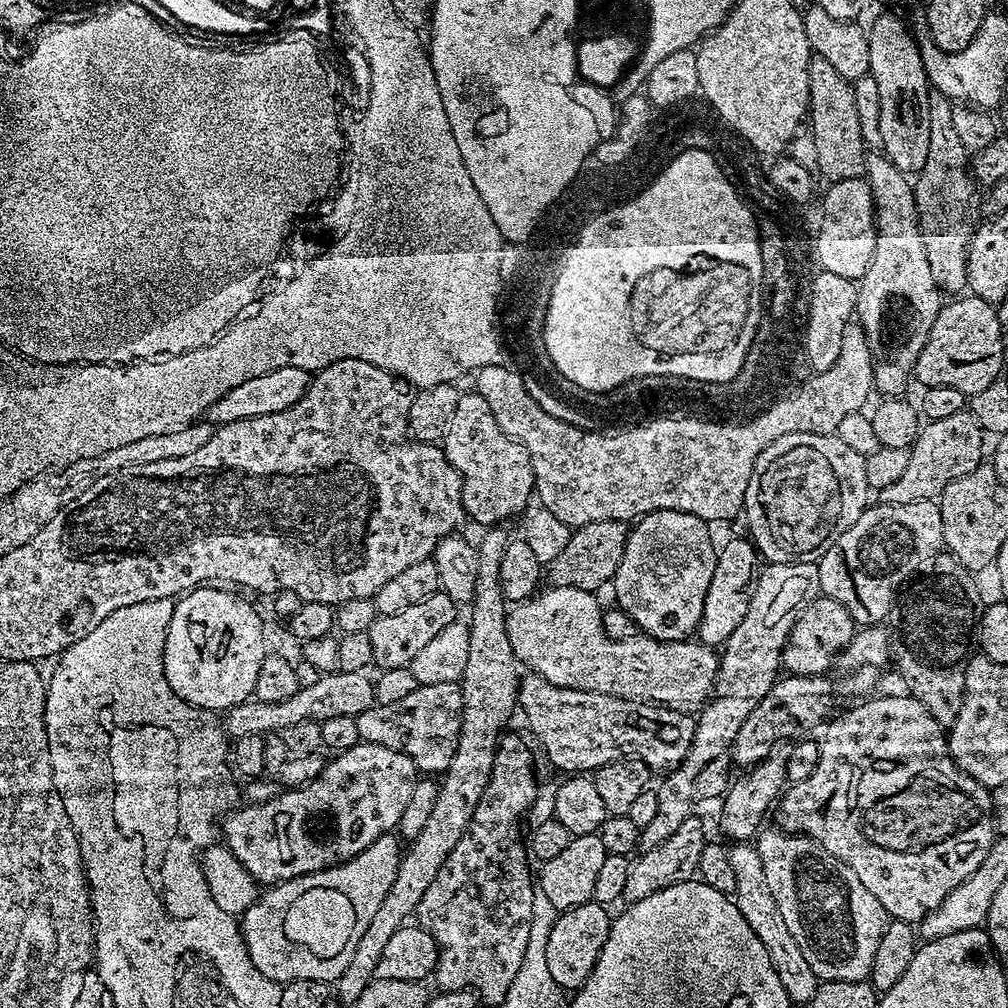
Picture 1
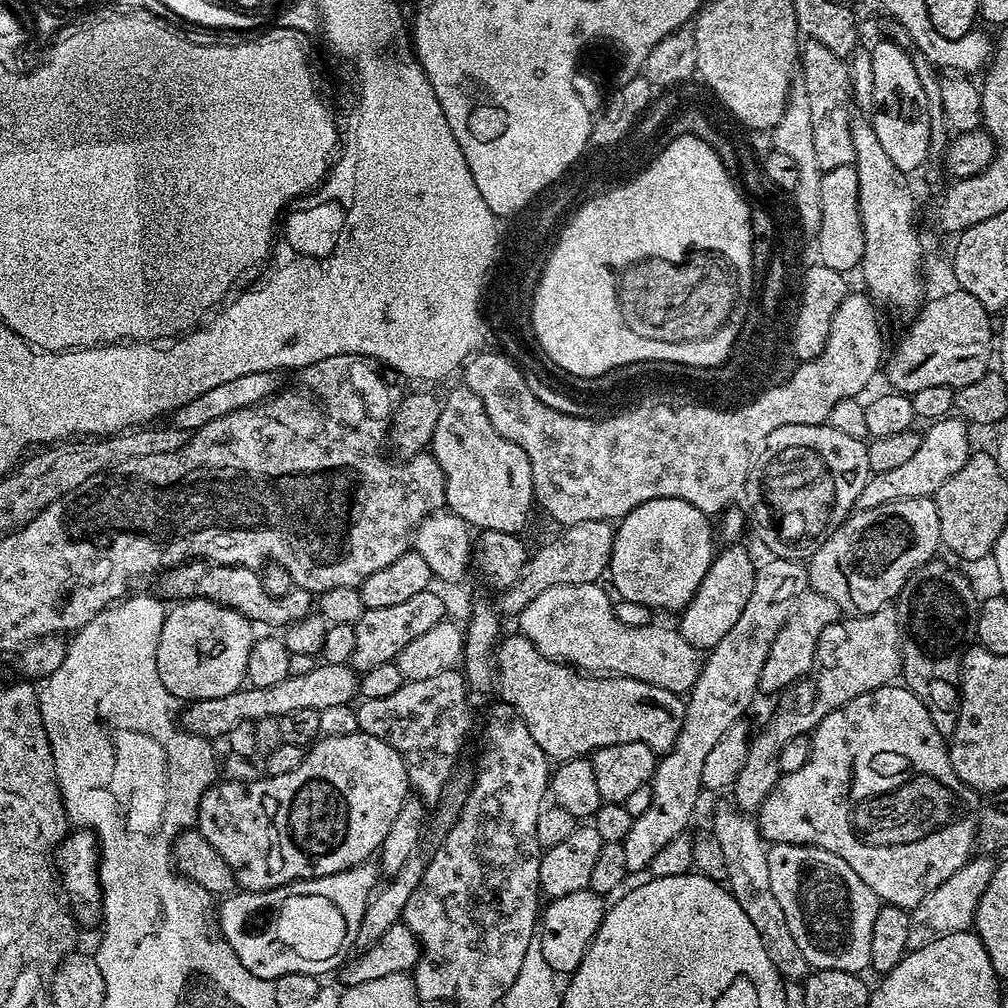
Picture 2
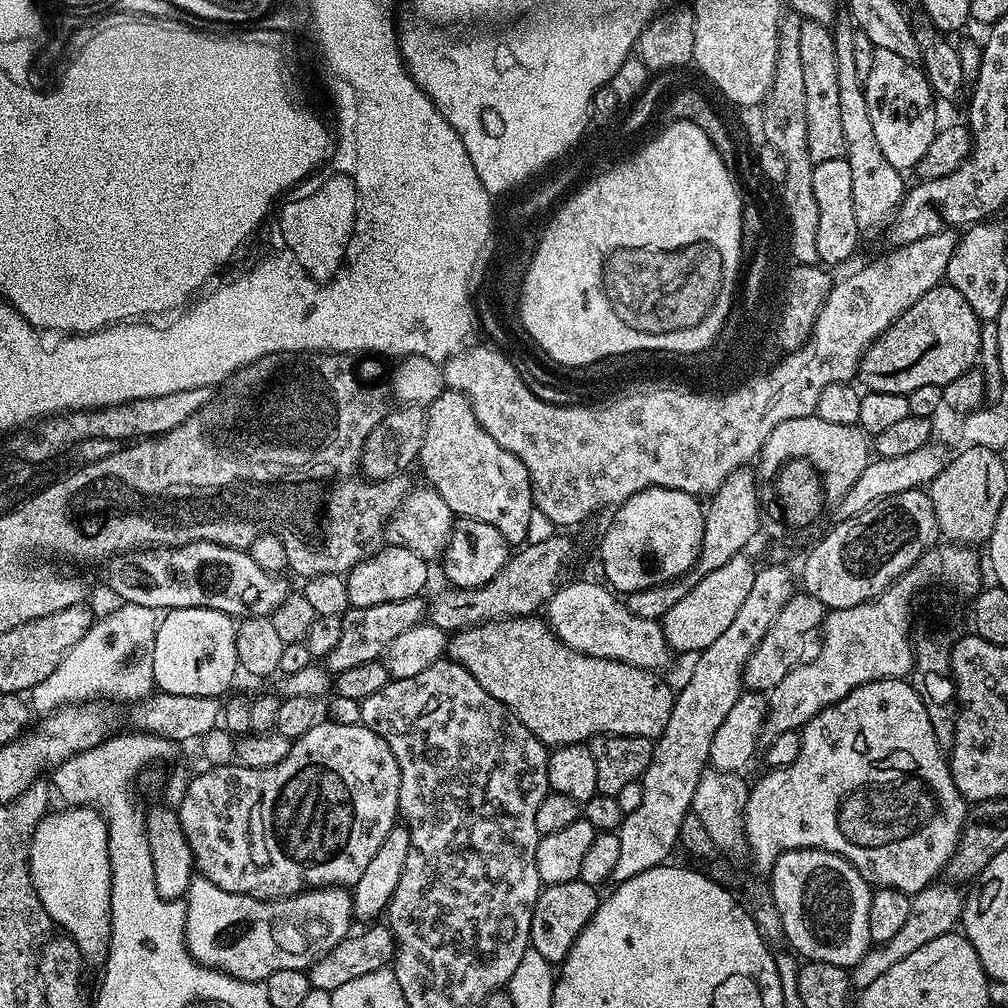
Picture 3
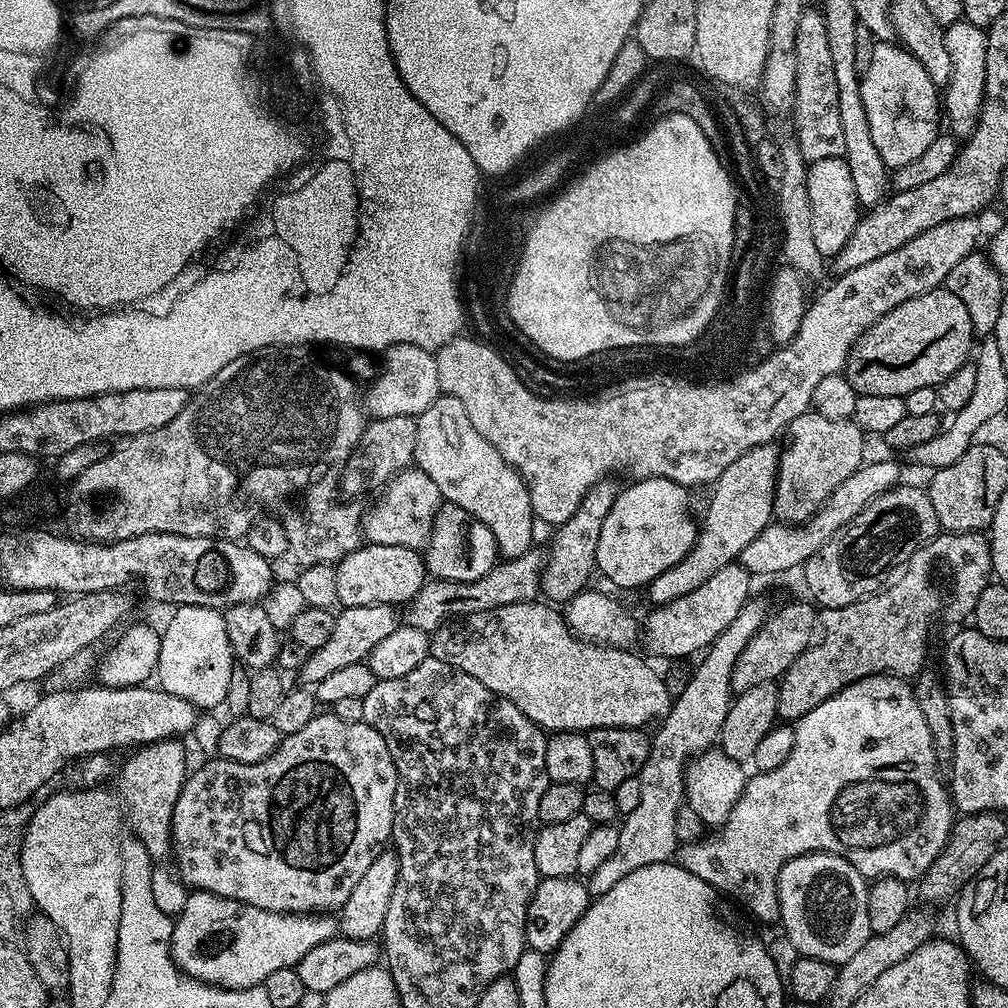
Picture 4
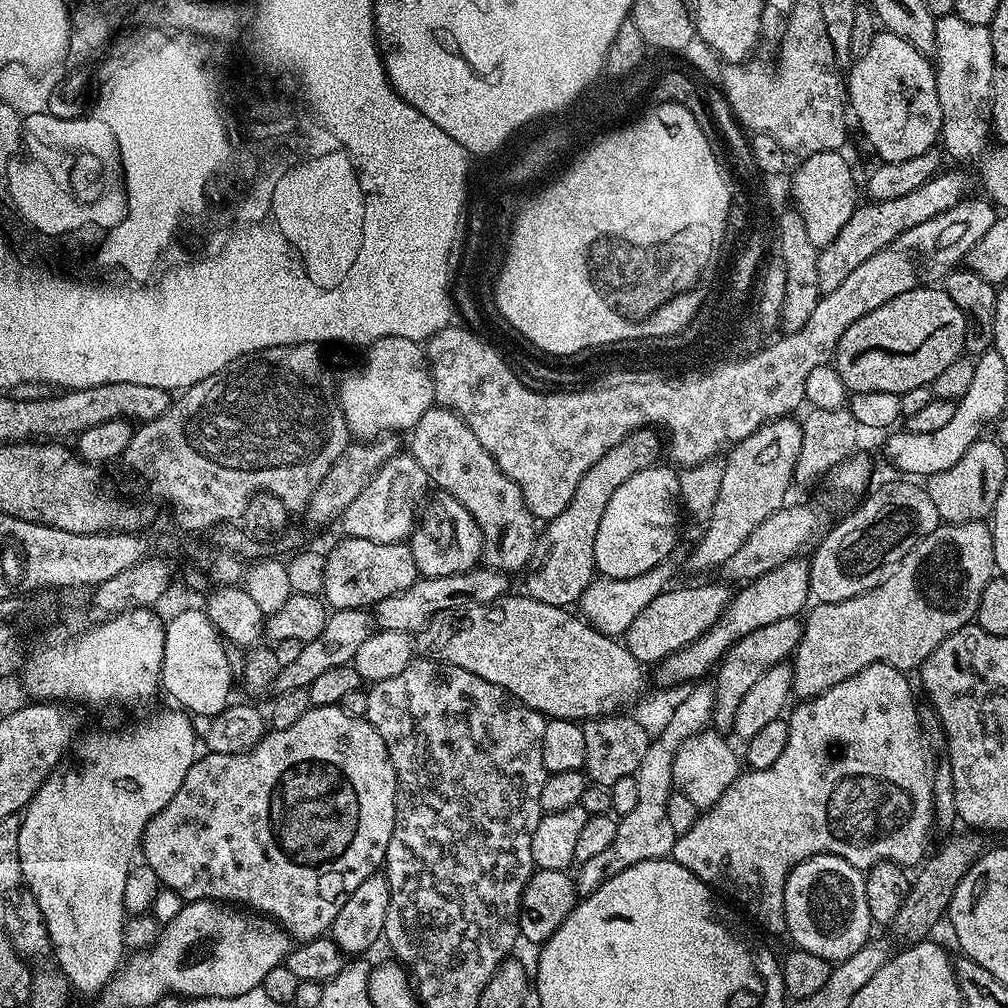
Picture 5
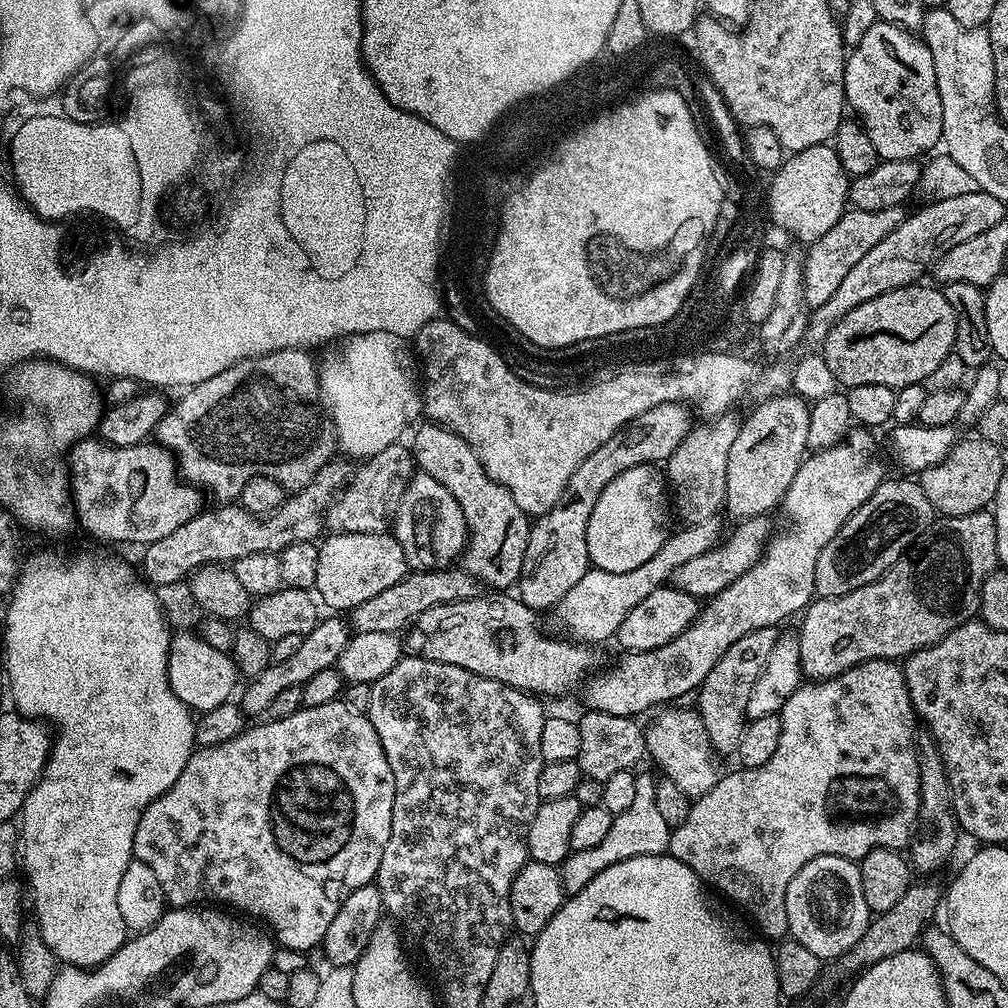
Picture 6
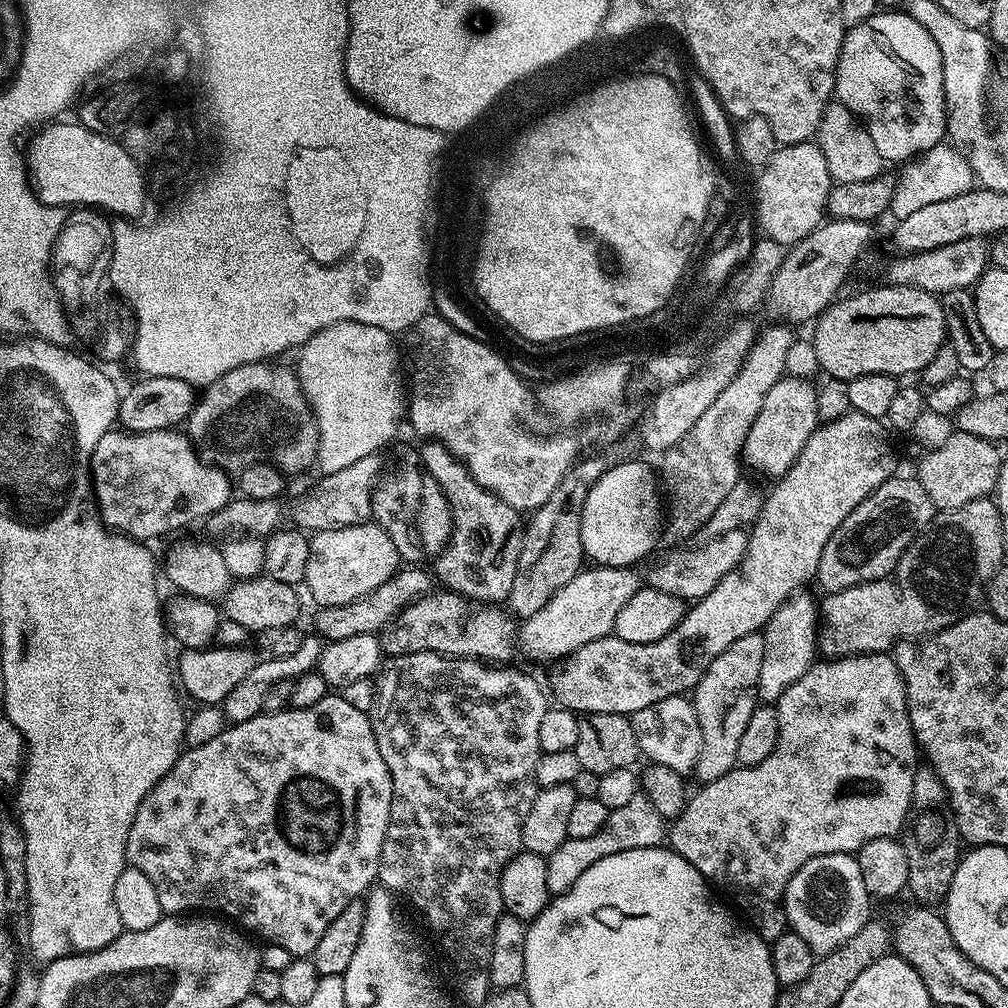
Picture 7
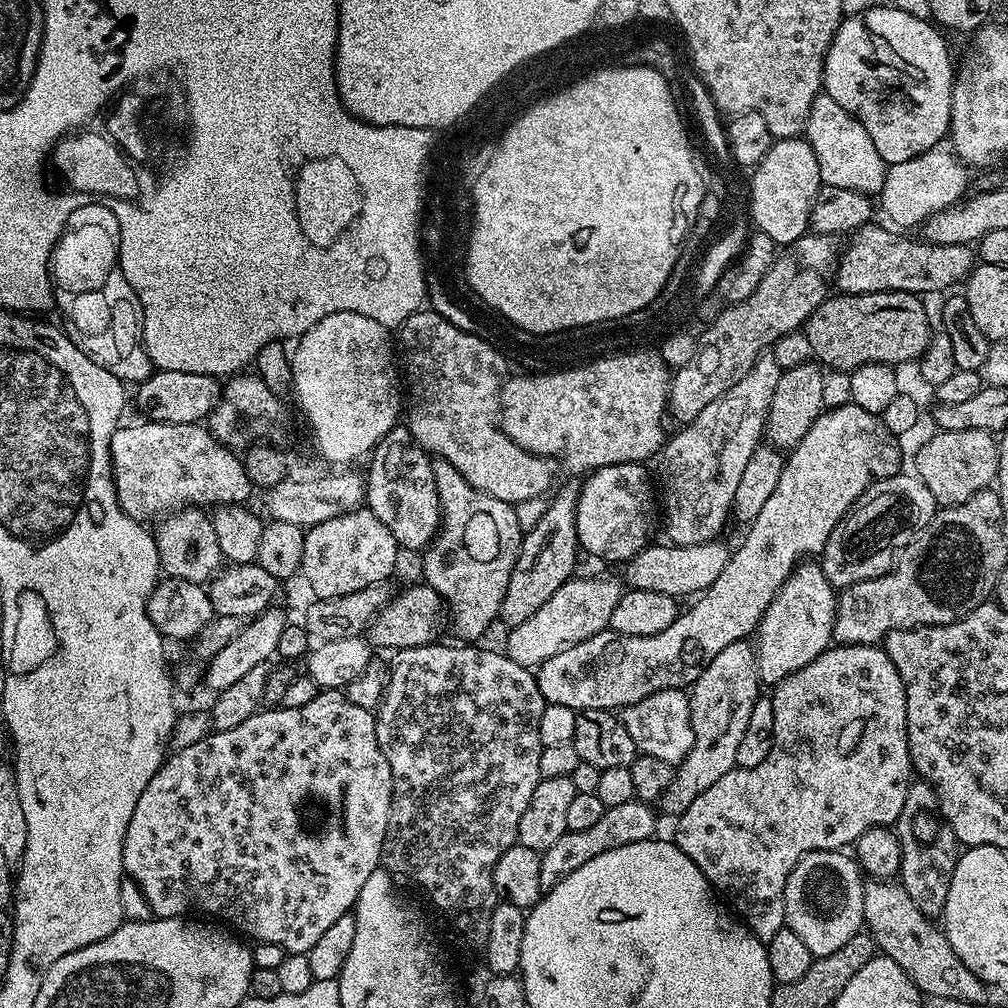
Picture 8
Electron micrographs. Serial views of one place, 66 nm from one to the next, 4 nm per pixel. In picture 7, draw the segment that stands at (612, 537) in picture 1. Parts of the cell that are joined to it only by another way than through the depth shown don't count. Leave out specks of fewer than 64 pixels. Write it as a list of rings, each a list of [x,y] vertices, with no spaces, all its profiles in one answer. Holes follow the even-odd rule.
[[[424,566],[401,567],[378,590],[358,598],[354,602],[346,602],[342,606],[330,606],[320,608],[316,616],[315,631],[327,641],[341,640],[342,638],[354,638],[354,634],[380,634],[387,629],[388,625],[399,616],[406,606],[410,606],[418,598],[422,598],[427,592],[433,591],[434,576],[431,571],[427,572]]]

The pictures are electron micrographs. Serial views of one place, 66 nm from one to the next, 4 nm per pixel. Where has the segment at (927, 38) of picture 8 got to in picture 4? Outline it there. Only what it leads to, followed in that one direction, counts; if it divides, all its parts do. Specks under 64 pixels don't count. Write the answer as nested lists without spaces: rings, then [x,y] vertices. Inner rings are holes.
[[[892,42],[877,46],[870,58],[870,66],[861,75],[860,89],[862,106],[866,106],[866,119],[870,122],[870,138],[874,138],[874,146],[878,146],[878,154],[882,154],[882,162],[889,170],[905,168],[910,160],[921,157],[926,146],[936,140],[936,127],[942,124],[942,100],[937,85],[932,84],[930,74],[922,70],[922,62],[905,52],[903,47]]]

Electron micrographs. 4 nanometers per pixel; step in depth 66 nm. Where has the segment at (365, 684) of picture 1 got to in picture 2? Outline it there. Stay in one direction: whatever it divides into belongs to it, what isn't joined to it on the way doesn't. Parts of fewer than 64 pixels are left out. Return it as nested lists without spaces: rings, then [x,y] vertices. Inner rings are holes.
[[[317,663],[310,674],[289,675],[282,682],[274,682],[274,686],[254,688],[241,687],[234,694],[226,694],[226,698],[210,698],[209,700],[193,700],[188,708],[179,713],[178,719],[183,728],[193,736],[213,738],[227,737],[228,732],[243,720],[258,721],[279,718],[294,710],[314,710],[321,712],[326,706],[342,706],[352,704],[358,696],[358,673],[348,664]]]

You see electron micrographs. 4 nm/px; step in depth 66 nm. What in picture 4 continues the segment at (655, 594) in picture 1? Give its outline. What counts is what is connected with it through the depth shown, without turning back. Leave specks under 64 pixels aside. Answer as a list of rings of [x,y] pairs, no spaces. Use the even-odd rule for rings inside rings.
[[[647,476],[644,480],[629,483],[629,488],[621,487],[616,494],[614,506],[606,514],[606,522],[602,522],[602,534],[598,534],[598,554],[596,567],[599,575],[604,575],[612,584],[620,588],[643,589],[654,578],[671,568],[677,568],[682,558],[694,546],[698,531],[698,520],[692,517],[692,508],[688,505],[689,489],[678,482],[670,482],[670,478]]]

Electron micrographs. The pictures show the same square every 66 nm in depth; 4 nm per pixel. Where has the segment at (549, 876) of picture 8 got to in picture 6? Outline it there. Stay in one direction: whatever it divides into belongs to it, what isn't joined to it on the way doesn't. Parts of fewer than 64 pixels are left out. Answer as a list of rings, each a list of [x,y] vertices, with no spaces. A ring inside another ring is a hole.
[[[637,775],[634,802],[630,805],[630,810],[622,810],[622,814],[613,816],[606,838],[602,838],[602,842],[590,846],[587,850],[568,853],[563,864],[559,865],[564,891],[568,896],[578,894],[589,882],[598,878],[598,874],[602,874],[606,866],[626,862],[626,858],[659,856],[668,852],[670,829],[663,820],[662,813],[658,811],[658,801],[654,798],[655,790],[656,780],[653,777]]]

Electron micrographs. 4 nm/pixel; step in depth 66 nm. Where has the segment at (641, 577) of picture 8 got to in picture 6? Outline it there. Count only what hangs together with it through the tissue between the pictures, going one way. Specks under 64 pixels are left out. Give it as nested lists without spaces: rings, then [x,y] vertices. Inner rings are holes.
[[[767,515],[741,519],[737,523],[740,525],[732,533],[729,531],[723,542],[706,554],[698,554],[698,558],[690,558],[690,562],[682,562],[672,574],[671,587],[697,598],[717,596],[722,590],[726,590],[726,586],[730,586],[734,578],[742,578],[742,574],[746,574],[746,570],[750,570],[750,566],[754,566],[754,562],[758,562],[764,555],[764,549],[774,531],[774,525],[768,519]]]

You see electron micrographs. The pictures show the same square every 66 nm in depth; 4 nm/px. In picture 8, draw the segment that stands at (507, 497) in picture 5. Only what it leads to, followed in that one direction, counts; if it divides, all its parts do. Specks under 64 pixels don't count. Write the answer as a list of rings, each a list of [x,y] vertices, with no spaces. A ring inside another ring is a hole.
[[[433,459],[434,482],[438,486],[440,499],[440,531],[431,544],[423,549],[424,576],[423,583],[428,584],[440,595],[446,605],[447,615],[452,615],[452,628],[464,642],[476,642],[500,614],[502,598],[506,596],[506,586],[510,582],[510,574],[514,570],[514,562],[520,553],[522,529],[518,522],[515,507],[466,482],[450,462]]]

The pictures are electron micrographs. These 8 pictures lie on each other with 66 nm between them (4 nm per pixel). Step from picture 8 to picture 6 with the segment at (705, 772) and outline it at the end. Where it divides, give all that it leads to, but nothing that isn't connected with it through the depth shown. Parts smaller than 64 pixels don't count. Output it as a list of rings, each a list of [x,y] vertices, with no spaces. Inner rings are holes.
[[[766,628],[738,638],[738,642],[734,642],[734,646],[730,646],[730,650],[726,650],[718,662],[714,662],[714,670],[706,674],[704,683],[698,689],[698,711],[717,753],[735,753],[740,745],[746,723],[746,702],[750,702],[750,690],[754,690],[754,682],[758,682],[758,674],[762,674],[766,666],[769,644],[770,632]]]

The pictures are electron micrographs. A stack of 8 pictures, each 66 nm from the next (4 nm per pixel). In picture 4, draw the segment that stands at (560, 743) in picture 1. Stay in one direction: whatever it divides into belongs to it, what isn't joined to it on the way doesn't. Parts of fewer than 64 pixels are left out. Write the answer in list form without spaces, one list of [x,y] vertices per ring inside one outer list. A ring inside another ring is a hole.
[[[527,600],[521,604],[500,606],[489,612],[475,612],[469,616],[461,616],[457,619],[449,620],[448,623],[431,633],[431,659],[446,662],[450,666],[454,666],[458,670],[470,674],[470,678],[478,678],[478,682],[482,682],[482,686],[486,686],[486,690],[490,690],[496,696],[501,696],[510,702],[514,702],[514,706],[518,706],[518,710],[522,710],[522,714],[526,714],[526,718],[530,718],[530,722],[534,722],[548,734],[553,732],[582,732],[587,734],[592,732],[595,728],[643,729],[645,726],[648,726],[644,724],[650,723],[651,720],[656,722],[668,715],[670,707],[668,688],[664,685],[663,678],[660,677],[642,657],[635,656],[635,651],[632,650],[613,648],[610,644],[597,644],[591,640],[580,639],[580,637],[568,627],[568,621],[564,619],[563,615],[561,615],[551,603],[540,603],[541,602]]]

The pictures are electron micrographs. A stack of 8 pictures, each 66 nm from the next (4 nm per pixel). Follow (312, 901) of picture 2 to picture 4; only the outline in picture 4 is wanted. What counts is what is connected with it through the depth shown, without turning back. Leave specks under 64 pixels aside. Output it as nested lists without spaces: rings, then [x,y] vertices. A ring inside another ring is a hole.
[[[192,890],[185,895],[182,910],[172,926],[172,961],[186,976],[193,976],[204,984],[215,984],[217,988],[259,988],[274,970],[295,968],[306,954],[322,942],[332,939],[338,932],[338,920],[332,914],[305,914],[303,912],[275,912],[250,906],[246,902],[227,900],[218,894]]]

